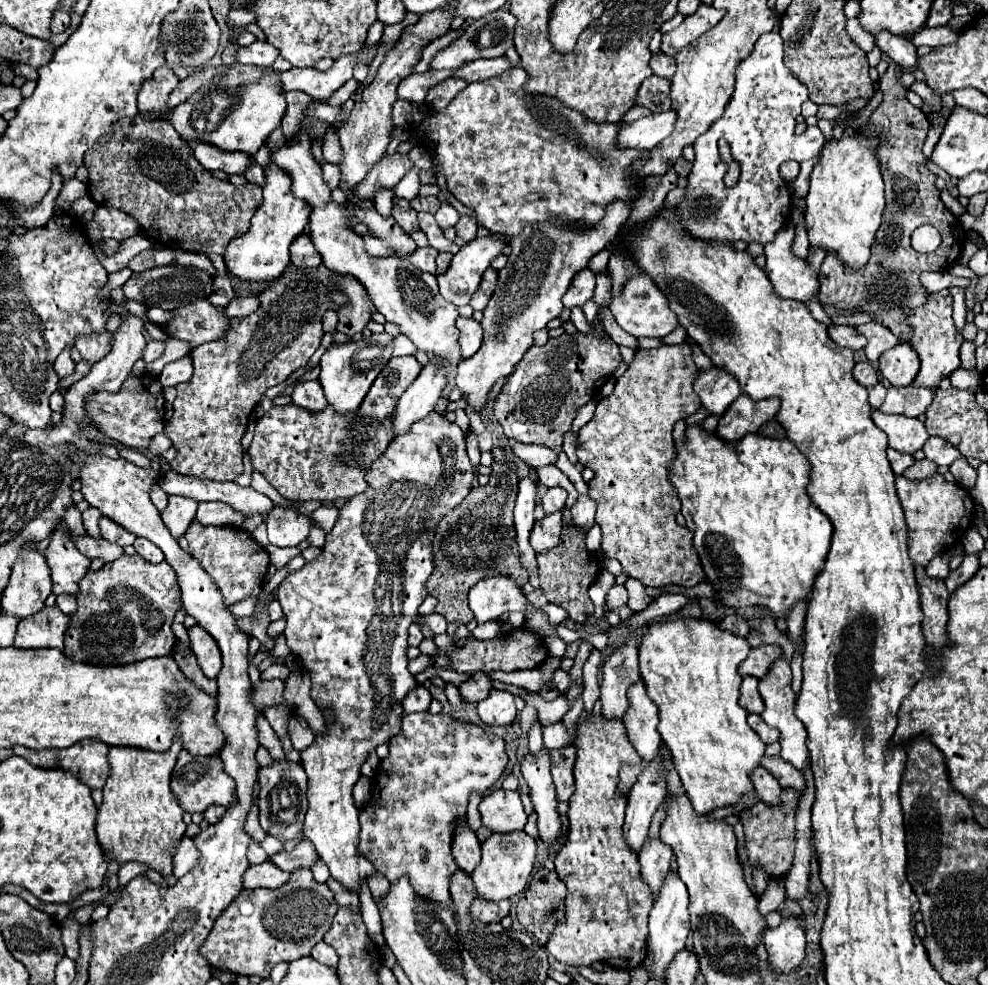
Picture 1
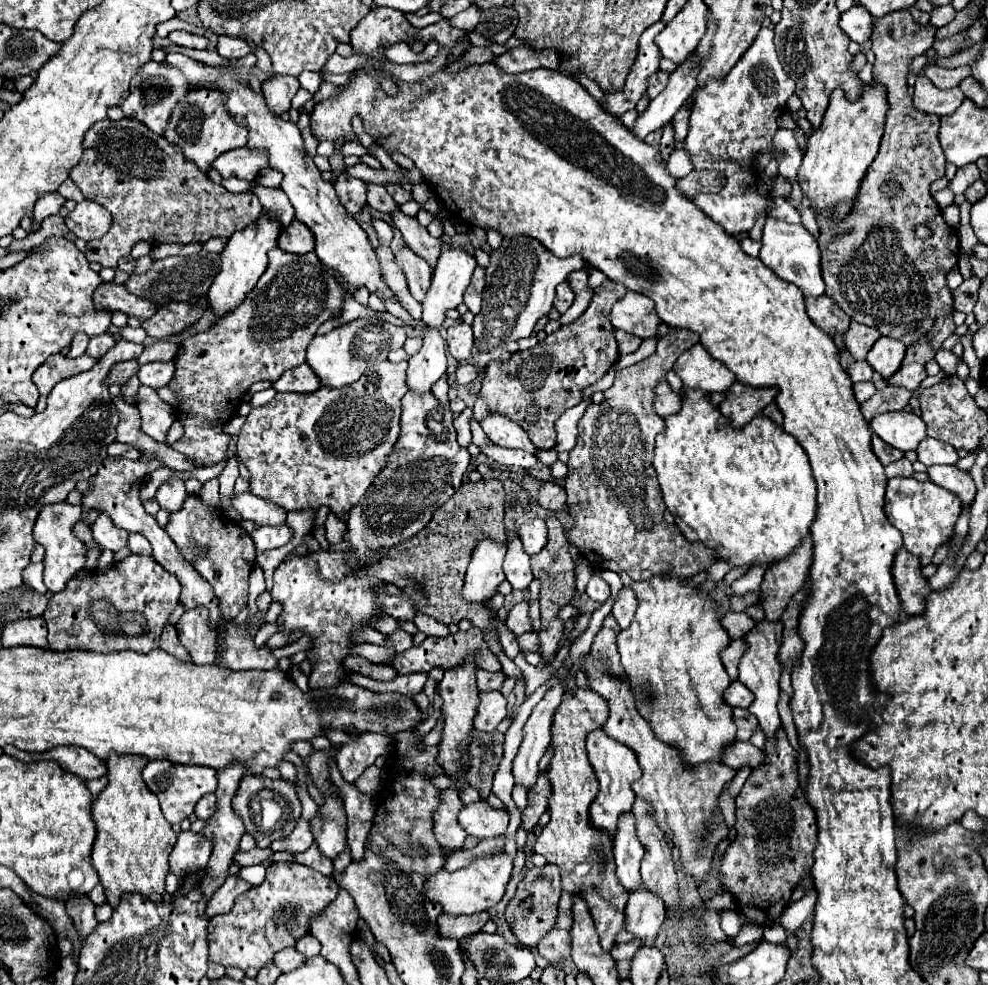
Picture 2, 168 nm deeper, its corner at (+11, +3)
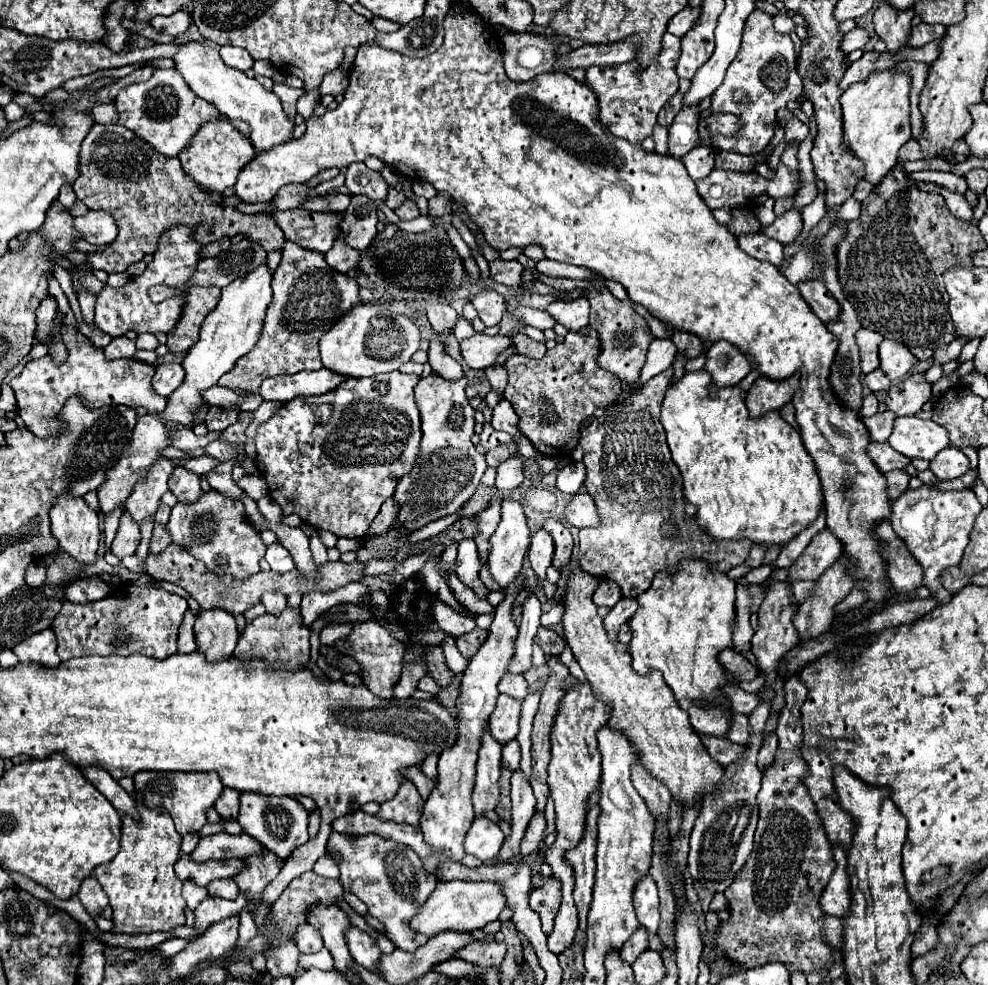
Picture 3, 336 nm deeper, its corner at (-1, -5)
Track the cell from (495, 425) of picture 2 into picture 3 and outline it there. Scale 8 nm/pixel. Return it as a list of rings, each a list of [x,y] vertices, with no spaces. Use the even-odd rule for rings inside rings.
[[[501,399],[501,401],[493,407],[493,411],[495,411],[495,413],[493,413],[493,421],[491,421],[493,429],[505,431],[505,433],[509,433],[509,435],[521,435],[519,429],[517,429],[517,423],[519,423],[517,413],[513,411],[513,407],[511,407],[511,403],[509,403],[507,399]]]

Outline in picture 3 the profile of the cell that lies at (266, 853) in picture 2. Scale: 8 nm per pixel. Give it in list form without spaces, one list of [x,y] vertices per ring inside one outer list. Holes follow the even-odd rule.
[[[181,855],[175,863],[175,875],[181,881],[193,881],[195,885],[207,887],[213,879],[235,877],[243,869],[241,859],[219,859],[219,861],[195,861],[191,855]]]

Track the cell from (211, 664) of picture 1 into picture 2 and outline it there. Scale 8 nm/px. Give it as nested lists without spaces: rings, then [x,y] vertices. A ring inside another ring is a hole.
[[[205,607],[185,611],[175,627],[179,633],[179,641],[189,651],[195,665],[211,665],[215,661],[215,635],[207,627]]]

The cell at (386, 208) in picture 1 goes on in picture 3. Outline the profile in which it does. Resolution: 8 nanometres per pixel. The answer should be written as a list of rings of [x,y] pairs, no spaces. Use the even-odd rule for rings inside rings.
[[[437,337],[431,339],[431,345],[429,345],[427,355],[429,355],[429,365],[441,377],[445,377],[445,379],[459,379],[459,377],[463,377],[461,365],[453,357],[449,357],[445,353],[445,349],[443,349],[443,345],[441,345],[441,341]]]

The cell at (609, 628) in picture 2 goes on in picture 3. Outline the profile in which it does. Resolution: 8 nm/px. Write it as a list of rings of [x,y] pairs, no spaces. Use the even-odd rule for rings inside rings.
[[[619,599],[619,603],[615,607],[611,607],[611,611],[605,617],[605,629],[611,635],[613,641],[617,641],[617,633],[619,633],[619,625],[623,621],[627,621],[631,617],[631,613],[635,613],[637,609],[637,601],[635,599]]]

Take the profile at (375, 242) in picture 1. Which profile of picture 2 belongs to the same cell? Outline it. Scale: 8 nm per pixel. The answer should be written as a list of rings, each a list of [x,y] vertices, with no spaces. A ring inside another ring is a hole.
[[[409,247],[395,251],[395,261],[403,269],[411,295],[421,303],[423,295],[427,293],[429,279],[431,279],[431,267]]]

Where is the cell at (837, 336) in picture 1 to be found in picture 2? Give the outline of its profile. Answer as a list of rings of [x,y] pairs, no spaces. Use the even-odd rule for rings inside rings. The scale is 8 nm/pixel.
[[[821,295],[819,299],[805,299],[805,305],[807,305],[807,315],[821,331],[825,331],[827,335],[847,333],[851,319],[839,307],[835,307],[831,299]]]

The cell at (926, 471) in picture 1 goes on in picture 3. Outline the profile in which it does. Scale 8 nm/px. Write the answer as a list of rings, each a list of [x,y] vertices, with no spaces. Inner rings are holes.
[[[889,471],[885,473],[885,479],[887,479],[887,495],[891,501],[895,501],[901,493],[907,491],[909,475],[905,471]]]

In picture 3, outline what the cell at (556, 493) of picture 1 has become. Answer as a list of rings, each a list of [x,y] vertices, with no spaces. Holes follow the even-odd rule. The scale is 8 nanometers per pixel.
[[[577,493],[571,499],[569,507],[565,509],[565,519],[577,529],[597,527],[601,521],[599,513],[597,513],[597,505],[589,493]]]

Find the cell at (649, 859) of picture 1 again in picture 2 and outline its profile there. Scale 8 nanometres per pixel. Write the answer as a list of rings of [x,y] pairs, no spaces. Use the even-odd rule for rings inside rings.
[[[643,883],[633,889],[625,909],[627,931],[643,941],[643,947],[653,947],[657,931],[665,921],[665,903],[659,895],[651,893]]]

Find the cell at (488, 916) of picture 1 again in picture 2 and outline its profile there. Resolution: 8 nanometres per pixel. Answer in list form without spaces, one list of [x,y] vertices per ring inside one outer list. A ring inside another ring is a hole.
[[[481,911],[475,915],[445,915],[445,913],[441,913],[437,919],[437,925],[439,925],[441,935],[463,939],[469,933],[481,931],[487,921],[489,921],[487,911]]]

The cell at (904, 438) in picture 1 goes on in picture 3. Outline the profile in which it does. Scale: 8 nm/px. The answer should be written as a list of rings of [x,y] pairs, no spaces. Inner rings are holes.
[[[897,417],[895,429],[889,437],[889,445],[909,459],[929,459],[931,461],[941,449],[949,447],[949,433],[945,427],[937,425],[935,421],[925,421],[919,417]]]

